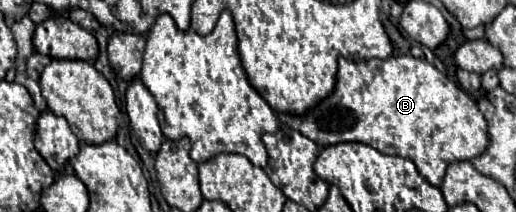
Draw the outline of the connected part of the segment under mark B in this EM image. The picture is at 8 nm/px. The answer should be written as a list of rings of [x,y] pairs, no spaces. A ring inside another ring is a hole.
[[[413,55],[369,59],[361,63],[353,63],[339,57],[335,91],[317,107],[313,107],[307,115],[279,115],[279,119],[289,127],[301,131],[305,137],[309,137],[321,147],[345,141],[359,141],[375,147],[381,153],[407,157],[415,163],[417,171],[435,187],[441,185],[447,165],[451,165],[453,161],[467,161],[479,157],[479,153],[483,153],[483,149],[487,149],[489,145],[487,121],[477,109],[477,103],[469,99],[467,93],[463,93],[451,79],[447,79],[447,75],[437,71],[429,61],[415,59]]]

